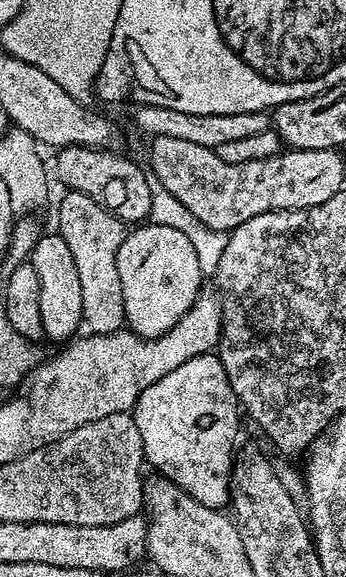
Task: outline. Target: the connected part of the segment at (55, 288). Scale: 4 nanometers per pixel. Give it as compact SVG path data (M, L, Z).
M59 233L41 234L32 250L30 262L33 269L38 272L38 282L42 284L42 329L45 336L49 340L51 338L71 340L77 334L75 331L81 330L84 314L82 281L78 281L78 265L74 265L70 245L66 245L66 241Z

